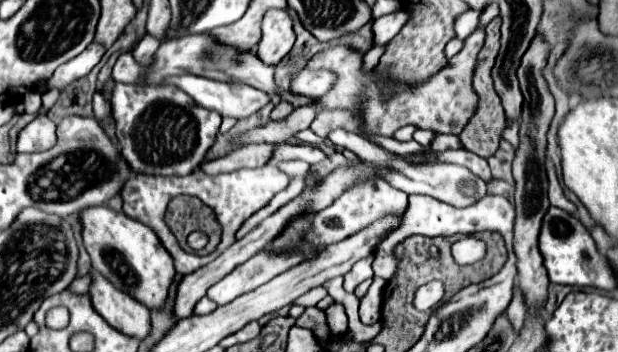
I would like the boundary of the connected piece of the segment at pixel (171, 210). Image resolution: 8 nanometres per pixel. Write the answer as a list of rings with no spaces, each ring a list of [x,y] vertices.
[[[188,195],[174,197],[168,203],[164,221],[170,227],[170,231],[176,235],[180,247],[184,247],[186,251],[190,249],[188,243],[186,243],[186,237],[192,231],[202,231],[202,233],[208,235],[208,245],[204,249],[192,251],[192,253],[208,255],[208,253],[214,251],[214,247],[220,241],[220,225],[214,217],[214,211],[196,197],[188,197]]]

